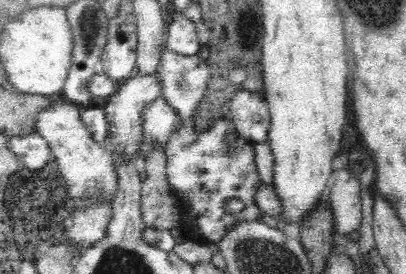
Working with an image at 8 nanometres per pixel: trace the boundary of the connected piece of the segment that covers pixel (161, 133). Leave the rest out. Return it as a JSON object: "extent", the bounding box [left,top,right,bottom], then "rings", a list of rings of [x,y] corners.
{"extent":[143,96,178,146],"rings":[[[161,96],[151,101],[151,103],[144,109],[143,130],[145,130],[145,145],[151,140],[159,140],[163,146],[166,145],[171,128],[178,124],[178,119],[174,109]]]}

